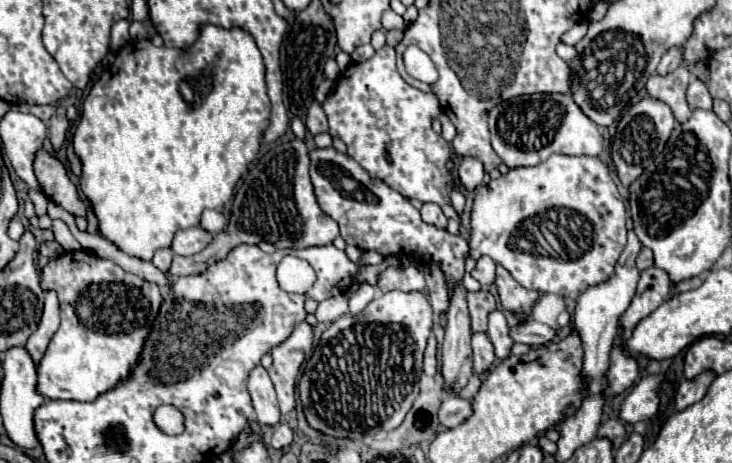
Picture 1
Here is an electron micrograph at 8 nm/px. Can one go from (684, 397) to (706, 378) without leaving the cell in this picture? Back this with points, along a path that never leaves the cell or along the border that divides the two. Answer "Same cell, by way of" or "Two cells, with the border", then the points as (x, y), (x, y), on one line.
Same cell, by way of (690, 394)

